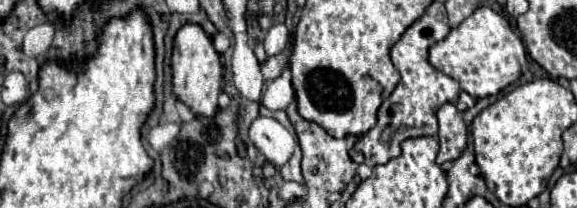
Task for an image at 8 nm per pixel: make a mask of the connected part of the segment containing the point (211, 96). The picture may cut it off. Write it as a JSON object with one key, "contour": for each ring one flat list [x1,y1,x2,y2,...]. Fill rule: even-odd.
{"contour":[[185,24,173,44,173,94,177,100,181,100,185,106,191,108,193,114,197,116,215,116,217,114,217,96,221,92,221,78,223,78,223,68,219,54,213,48,213,42,209,36,203,32,201,26,197,24]]}

